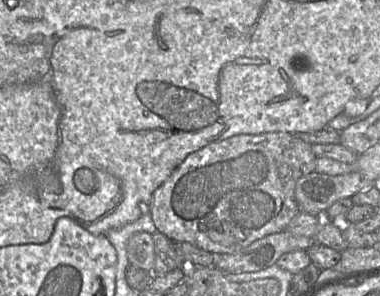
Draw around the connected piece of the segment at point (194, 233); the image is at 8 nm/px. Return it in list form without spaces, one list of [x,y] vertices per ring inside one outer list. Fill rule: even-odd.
[[[287,132],[239,134],[210,143],[189,154],[155,190],[150,205],[153,223],[157,231],[173,242],[188,242],[211,253],[237,253],[256,240],[283,231],[300,212],[295,187],[301,177],[315,171],[316,159],[312,144]],[[281,163],[291,167],[288,177],[279,176],[278,166]]]

